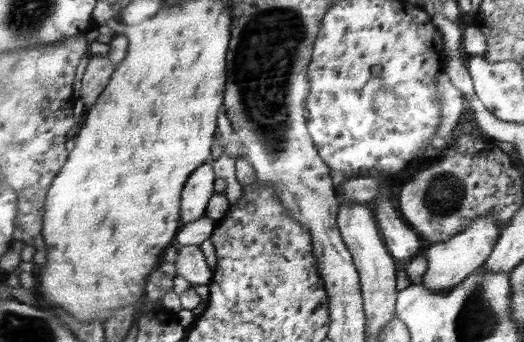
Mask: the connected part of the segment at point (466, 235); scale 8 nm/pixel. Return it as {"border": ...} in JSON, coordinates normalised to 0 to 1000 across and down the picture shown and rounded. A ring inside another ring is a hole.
{"border":[[[943,632],[908,637],[908,646],[901,646],[893,670],[882,673],[870,684],[870,693],[819,722],[811,737],[811,749],[817,754],[817,787],[796,825],[815,839],[817,848],[832,854],[859,848],[863,839],[878,833],[885,813],[905,798],[929,763],[945,711],[956,690],[954,655],[947,649]]]}

